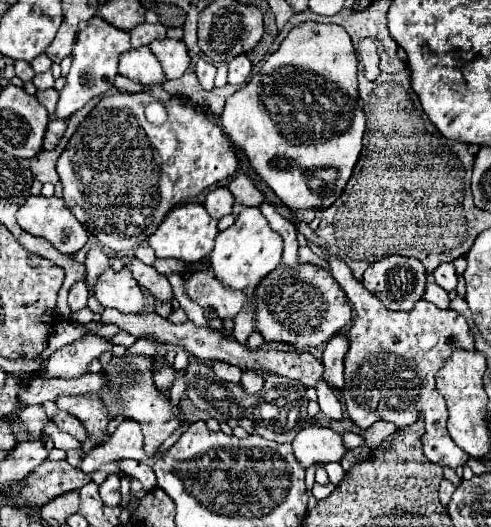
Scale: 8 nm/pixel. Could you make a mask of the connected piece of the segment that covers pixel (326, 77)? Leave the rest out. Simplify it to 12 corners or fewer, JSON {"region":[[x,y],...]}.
{"region":[[342,26],[290,30],[226,100],[226,136],[290,208],[362,150]]}

